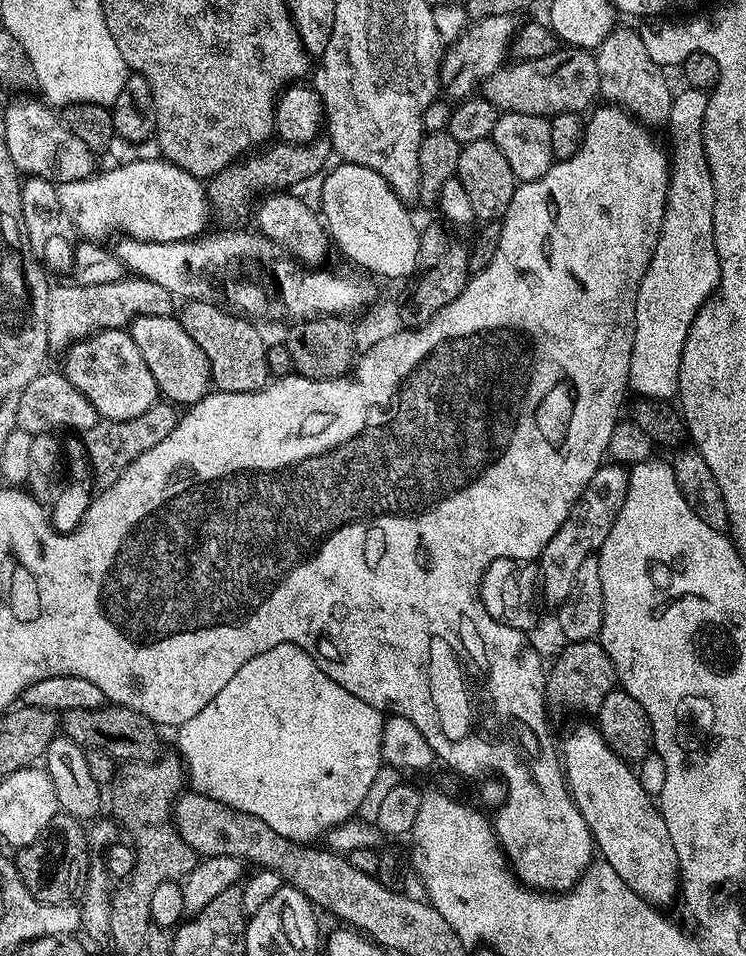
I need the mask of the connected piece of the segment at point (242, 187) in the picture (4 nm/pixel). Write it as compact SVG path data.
M317 138L310 144L276 142L237 163L231 164L228 168L222 169L206 184L209 199L214 205L215 219L217 216L224 223L221 225L224 226L239 225L236 223L247 212L249 215L250 209L253 207L252 188L254 191L260 192L259 194L271 194L277 190L295 189L295 184L298 184L297 186L307 185L315 175L322 172L323 163L326 162L329 151L329 141L324 138Z

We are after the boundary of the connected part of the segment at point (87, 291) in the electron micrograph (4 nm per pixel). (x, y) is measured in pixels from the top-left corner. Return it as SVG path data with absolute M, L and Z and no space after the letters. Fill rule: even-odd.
M138 275L102 285L86 286L75 282L60 284L51 289L48 309L48 347L67 350L78 340L85 339L104 328L127 329L139 316L173 315L174 297L158 282L143 280Z

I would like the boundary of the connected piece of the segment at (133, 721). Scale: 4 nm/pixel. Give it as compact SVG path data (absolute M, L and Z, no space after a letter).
M105 703L102 708L94 710L66 710L60 716L60 732L68 736L78 746L85 748L104 748L117 762L134 764L152 764L160 759L161 729L146 714L130 710L121 704Z

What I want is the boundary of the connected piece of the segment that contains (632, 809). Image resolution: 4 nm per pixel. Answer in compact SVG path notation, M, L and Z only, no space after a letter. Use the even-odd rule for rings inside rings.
M576 724L568 732L564 744L562 740L562 767L564 779L568 781L568 791L572 794L572 801L578 806L582 818L586 818L586 826L590 826L592 843L604 855L607 867L634 894L640 896L641 901L657 906L665 906L675 898L676 892L681 891L680 867L678 854L674 850L674 842L670 842L670 830L666 830L666 822L662 818L654 796L642 788L637 773L629 761L624 760L607 742L599 727L592 724Z

